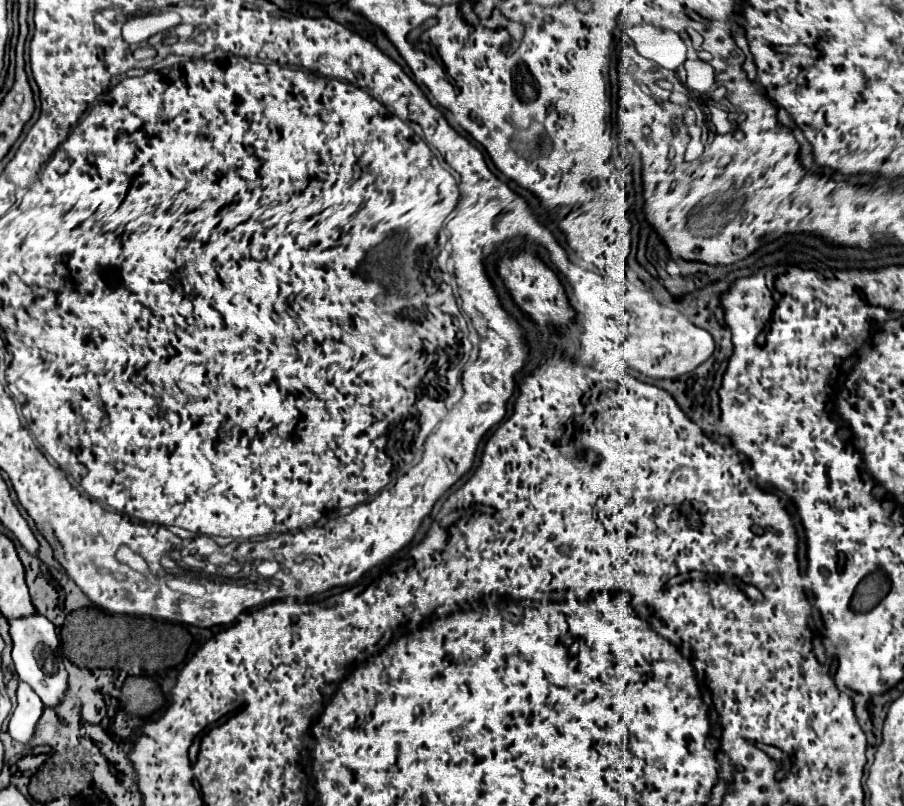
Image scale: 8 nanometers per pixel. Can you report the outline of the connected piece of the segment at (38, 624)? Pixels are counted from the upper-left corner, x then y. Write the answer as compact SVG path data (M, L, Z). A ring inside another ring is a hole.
M30 614L24 618L8 620L8 626L12 638L12 662L18 678L26 682L46 706L56 706L60 702L60 696L64 696L68 688L68 674L64 670L64 662L58 652L60 642L54 624L40 614Z

